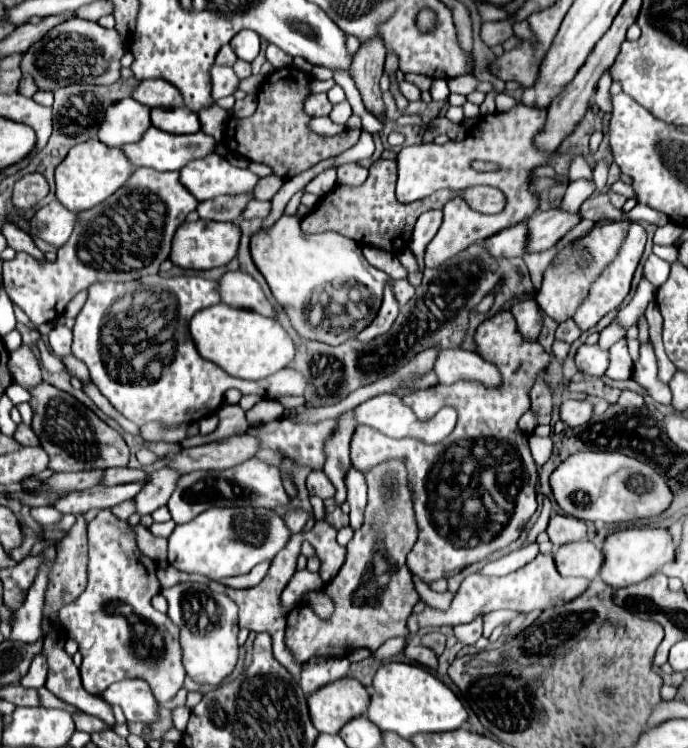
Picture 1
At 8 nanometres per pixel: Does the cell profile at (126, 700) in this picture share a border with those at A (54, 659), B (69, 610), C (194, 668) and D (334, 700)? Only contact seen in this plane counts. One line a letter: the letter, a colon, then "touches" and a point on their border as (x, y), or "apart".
A: touches (105, 701)
B: touches (134, 678)
C: apart
D: apart

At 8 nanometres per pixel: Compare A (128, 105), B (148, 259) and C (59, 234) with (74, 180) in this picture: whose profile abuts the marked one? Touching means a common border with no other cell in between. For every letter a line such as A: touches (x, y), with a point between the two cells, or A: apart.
A: touches (107, 144)
B: touches (110, 195)
C: touches (66, 207)

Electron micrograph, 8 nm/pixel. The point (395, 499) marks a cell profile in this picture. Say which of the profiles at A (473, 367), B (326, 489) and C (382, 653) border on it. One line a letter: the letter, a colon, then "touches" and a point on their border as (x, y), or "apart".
A: apart
B: apart
C: touches (388, 639)

